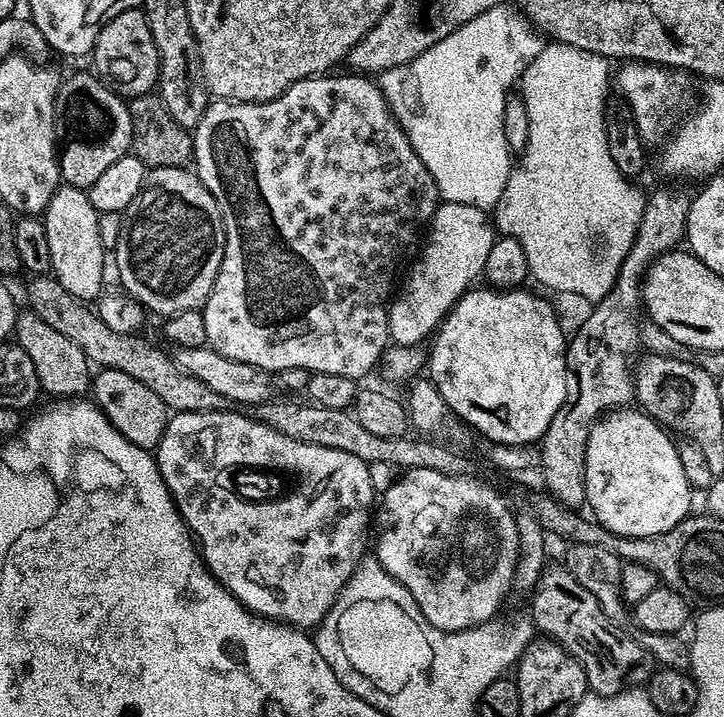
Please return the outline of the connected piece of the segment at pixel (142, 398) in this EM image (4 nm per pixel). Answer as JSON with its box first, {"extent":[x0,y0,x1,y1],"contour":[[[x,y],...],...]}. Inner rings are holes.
{"extent":[90,368,170,450],"contour":[[[100,368],[99,371],[91,377],[90,396],[96,405],[106,414],[106,418],[134,446],[142,446],[149,450],[155,450],[162,442],[162,434],[168,425],[170,410],[150,386],[142,386],[138,378],[130,378],[130,374],[122,374],[122,370],[113,368]]]}

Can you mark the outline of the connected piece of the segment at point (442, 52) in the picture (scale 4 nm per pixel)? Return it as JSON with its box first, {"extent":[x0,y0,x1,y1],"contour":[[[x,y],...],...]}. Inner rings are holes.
{"extent":[378,2,545,210],"contour":[[[502,2],[498,6],[478,14],[478,18],[466,22],[458,30],[454,30],[454,34],[442,38],[442,42],[434,42],[434,46],[430,46],[430,50],[418,54],[418,58],[414,58],[402,66],[394,66],[390,70],[379,73],[378,83],[382,94],[386,98],[388,108],[396,115],[396,121],[402,126],[406,138],[410,138],[410,146],[414,146],[418,158],[422,158],[422,166],[426,166],[426,170],[430,170],[440,195],[445,201],[462,202],[466,206],[492,210],[495,209],[498,198],[502,198],[502,190],[506,190],[506,178],[512,173],[514,163],[513,153],[508,150],[506,134],[502,130],[502,114],[506,106],[506,98],[509,96],[511,89],[508,87],[511,84],[513,87],[519,81],[520,77],[524,75],[524,70],[528,67],[528,64],[534,62],[536,55],[544,49],[545,43],[545,37],[541,35],[536,25],[524,15],[519,7],[511,8],[508,2]]]}

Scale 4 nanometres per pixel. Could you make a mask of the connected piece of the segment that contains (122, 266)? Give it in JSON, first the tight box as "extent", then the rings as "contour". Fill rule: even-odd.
{"extent":[114,168,224,318],"contour":[[[149,168],[144,178],[144,188],[130,202],[122,214],[126,231],[118,234],[114,249],[116,272],[125,293],[133,296],[149,313],[157,312],[167,318],[186,310],[203,309],[210,298],[218,270],[224,257],[224,223],[215,198],[195,171],[183,168]]]}

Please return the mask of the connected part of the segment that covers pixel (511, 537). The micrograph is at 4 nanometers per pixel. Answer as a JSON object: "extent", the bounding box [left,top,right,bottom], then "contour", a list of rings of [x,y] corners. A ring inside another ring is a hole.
{"extent":[374,468,520,632],"contour":[[[410,468],[403,473],[401,480],[396,480],[389,486],[378,500],[378,528],[380,524],[380,537],[374,540],[374,556],[379,560],[382,567],[387,570],[395,580],[410,594],[414,594],[414,602],[426,614],[426,618],[438,630],[443,632],[461,632],[467,628],[476,628],[479,624],[487,624],[493,619],[492,616],[500,608],[500,603],[512,592],[512,579],[516,577],[516,561],[520,559],[520,535],[516,525],[516,514],[513,505],[507,504],[494,489],[480,480],[475,480],[475,475],[451,476],[438,470],[426,470]]]}

